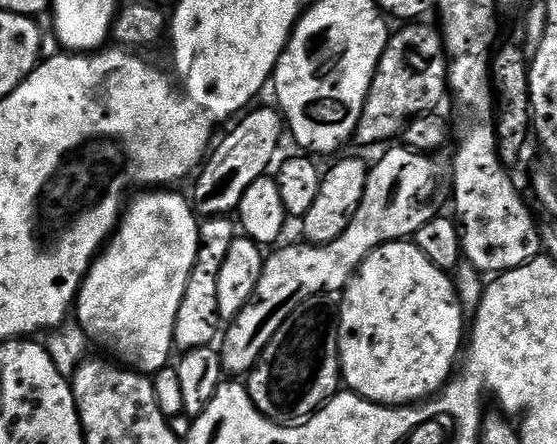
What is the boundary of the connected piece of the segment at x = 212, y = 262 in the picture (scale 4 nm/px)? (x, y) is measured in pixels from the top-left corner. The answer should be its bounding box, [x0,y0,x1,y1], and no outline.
[173,218,235,353]

